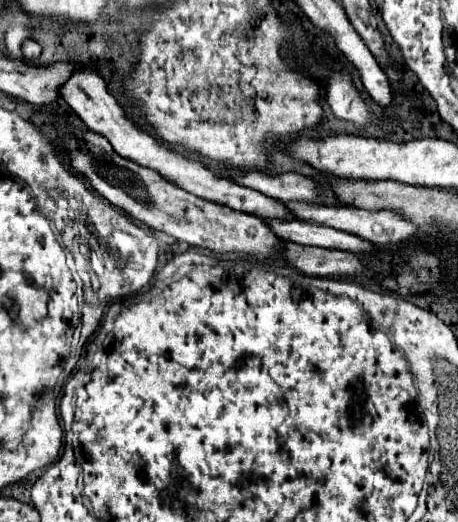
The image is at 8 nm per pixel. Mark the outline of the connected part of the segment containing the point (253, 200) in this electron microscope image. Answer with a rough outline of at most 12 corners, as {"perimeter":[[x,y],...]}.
{"perimeter":[[94,70],[62,98],[126,160],[204,200],[258,218],[284,204],[164,146],[126,116]]}

